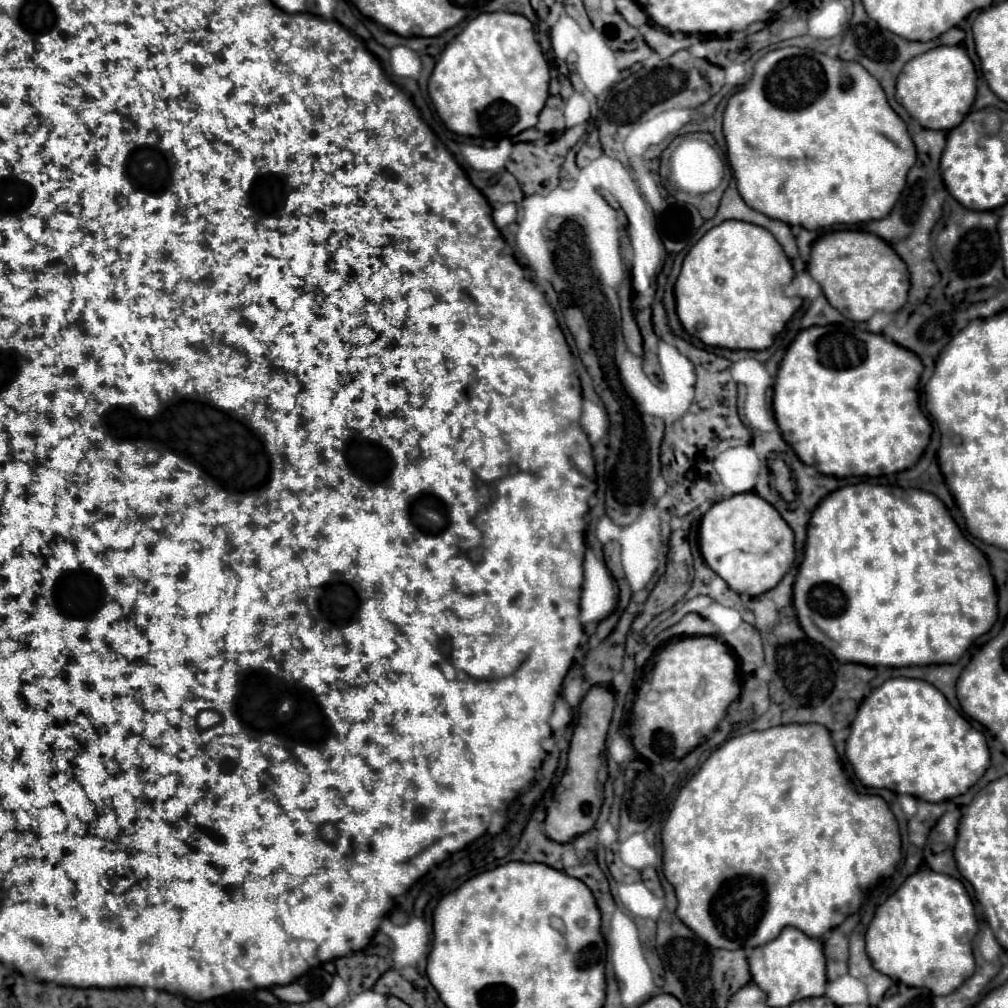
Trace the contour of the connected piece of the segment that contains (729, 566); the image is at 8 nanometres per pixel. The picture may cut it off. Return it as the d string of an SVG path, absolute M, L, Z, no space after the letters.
M756 492L720 500L700 520L700 552L710 570L738 594L760 596L774 588L794 562L794 532Z

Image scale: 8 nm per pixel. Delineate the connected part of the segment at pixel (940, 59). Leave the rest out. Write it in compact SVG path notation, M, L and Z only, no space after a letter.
M938 46L916 56L896 80L896 102L930 130L952 130L968 114L976 96L976 70L962 46Z

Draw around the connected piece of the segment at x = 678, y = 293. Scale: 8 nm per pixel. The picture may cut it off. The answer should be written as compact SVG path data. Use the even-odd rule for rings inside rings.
M726 220L708 230L682 262L680 276L674 284L678 320L704 346L766 350L802 306L798 296L790 298L784 294L792 278L794 270L788 256L766 228Z

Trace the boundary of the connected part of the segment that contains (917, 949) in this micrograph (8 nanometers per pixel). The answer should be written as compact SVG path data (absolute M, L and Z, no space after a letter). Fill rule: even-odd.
M922 870L912 876L892 894L874 914L866 932L866 954L872 966L898 982L912 988L928 988L936 996L952 994L964 980L974 974L972 940L978 932L978 922L974 916L974 904L960 880L938 874L932 870Z

